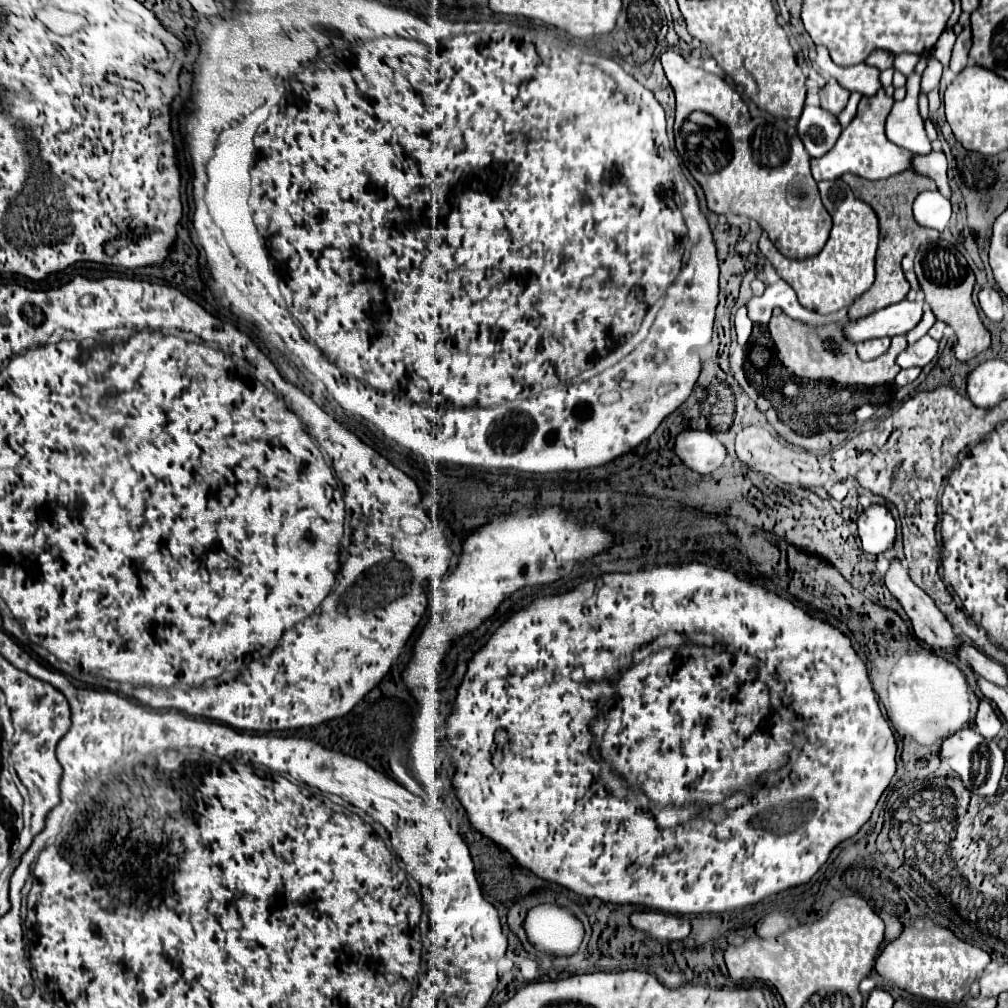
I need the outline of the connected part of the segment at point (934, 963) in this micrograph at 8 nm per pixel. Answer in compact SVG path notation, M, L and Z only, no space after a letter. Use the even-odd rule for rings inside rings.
M932 925L928 929L904 929L898 939L882 949L876 959L876 971L910 995L948 1004L960 1003L968 995L970 985L980 977L988 963L990 955L986 951L960 941L950 929Z

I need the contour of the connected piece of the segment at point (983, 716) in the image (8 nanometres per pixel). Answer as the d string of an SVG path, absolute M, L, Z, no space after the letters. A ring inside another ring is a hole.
M980 699L980 707L976 713L976 727L978 727L978 733L982 737L986 737L986 741L992 741L996 737L996 733L1002 729L1002 723L1000 723L996 711L992 709L992 705L986 699Z

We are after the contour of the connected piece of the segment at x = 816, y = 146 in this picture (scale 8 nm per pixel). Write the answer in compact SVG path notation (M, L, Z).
M804 107L804 113L798 123L798 135L812 157L822 157L838 141L842 127L832 113L826 113L822 107Z

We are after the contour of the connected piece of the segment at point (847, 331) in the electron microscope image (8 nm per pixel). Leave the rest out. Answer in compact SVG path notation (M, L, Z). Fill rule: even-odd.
M900 301L872 315L866 315L858 321L846 321L842 333L852 343L862 343L866 339L878 337L904 335L918 325L920 317L922 317L920 301Z

